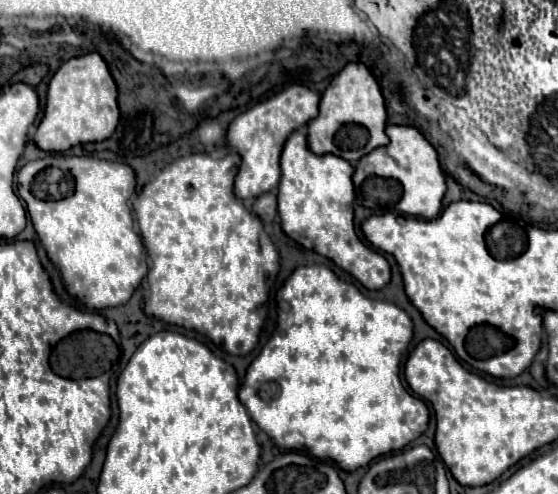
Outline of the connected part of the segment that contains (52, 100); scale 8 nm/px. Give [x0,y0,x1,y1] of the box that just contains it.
[33,53,119,151]

